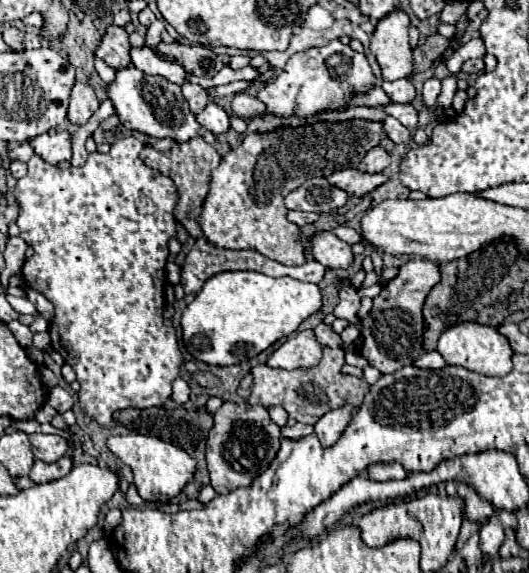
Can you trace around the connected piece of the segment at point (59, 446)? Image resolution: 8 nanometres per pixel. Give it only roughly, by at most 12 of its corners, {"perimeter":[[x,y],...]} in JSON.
{"perimeter":[[35,433],[29,437],[37,459],[53,463],[69,443],[61,435]]}

